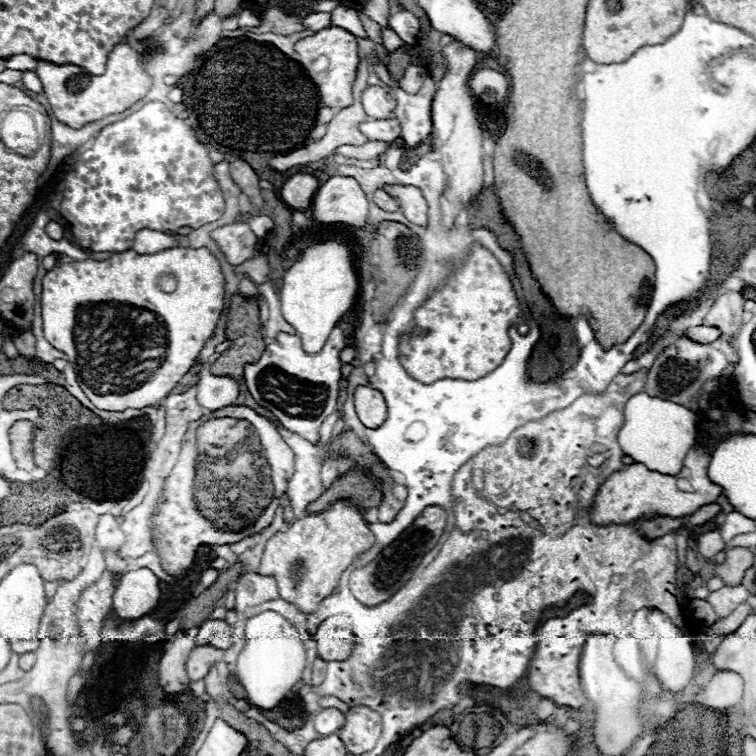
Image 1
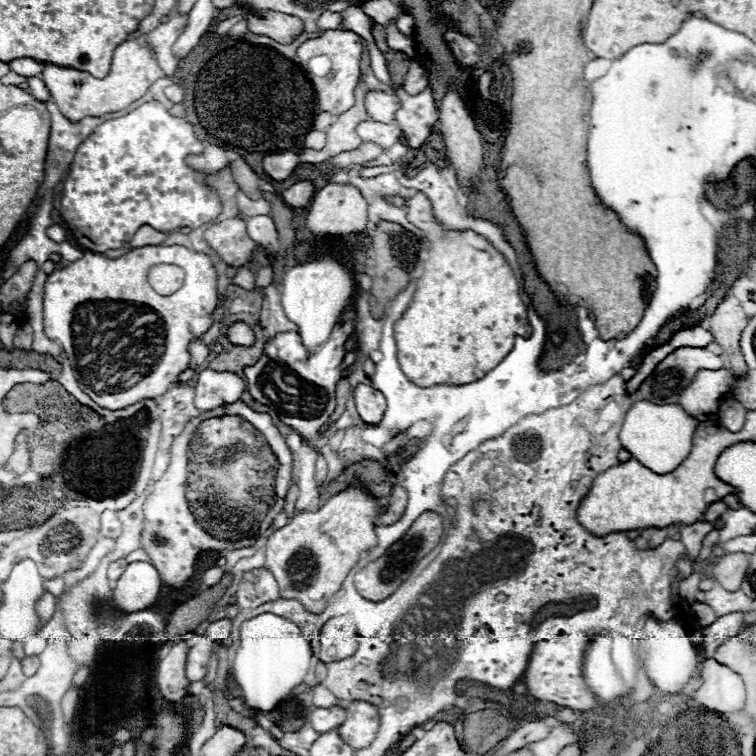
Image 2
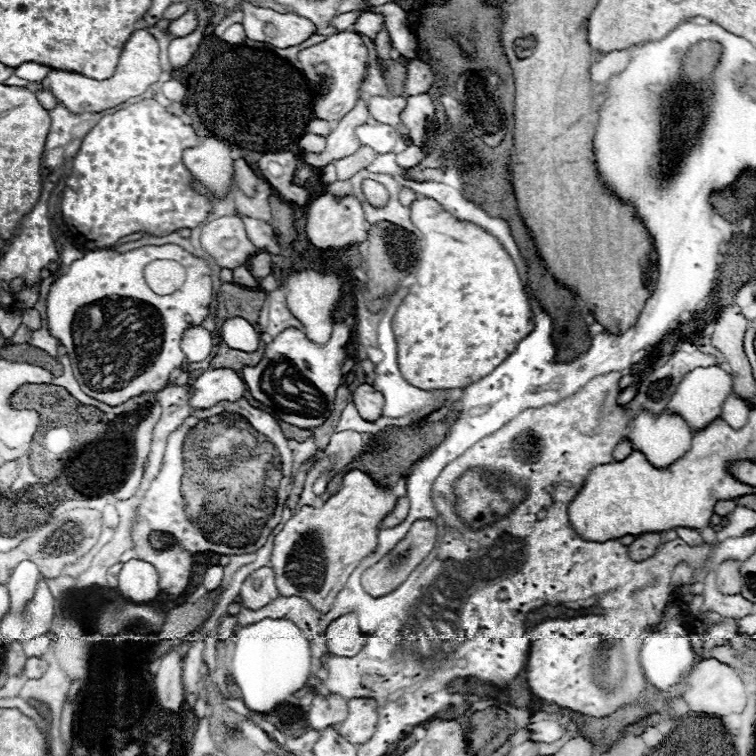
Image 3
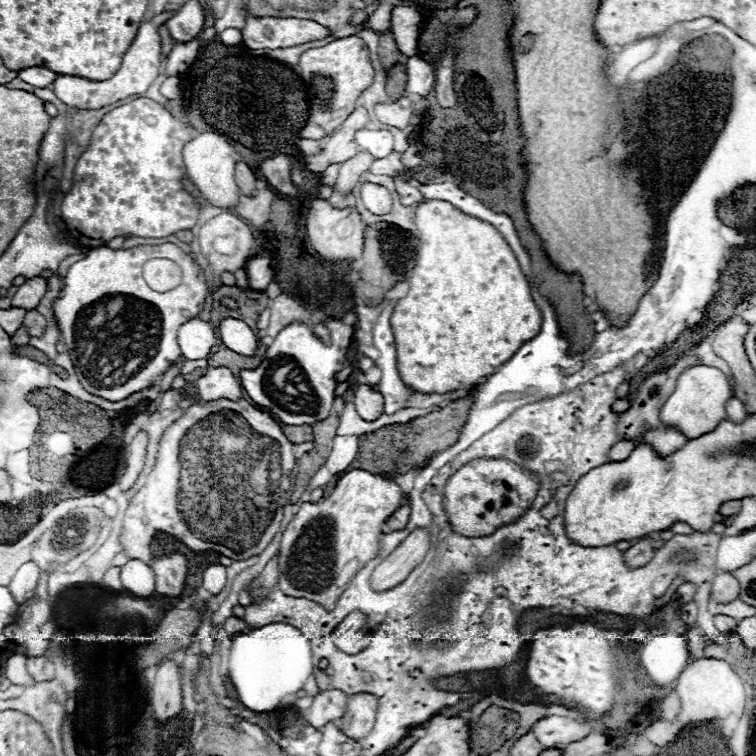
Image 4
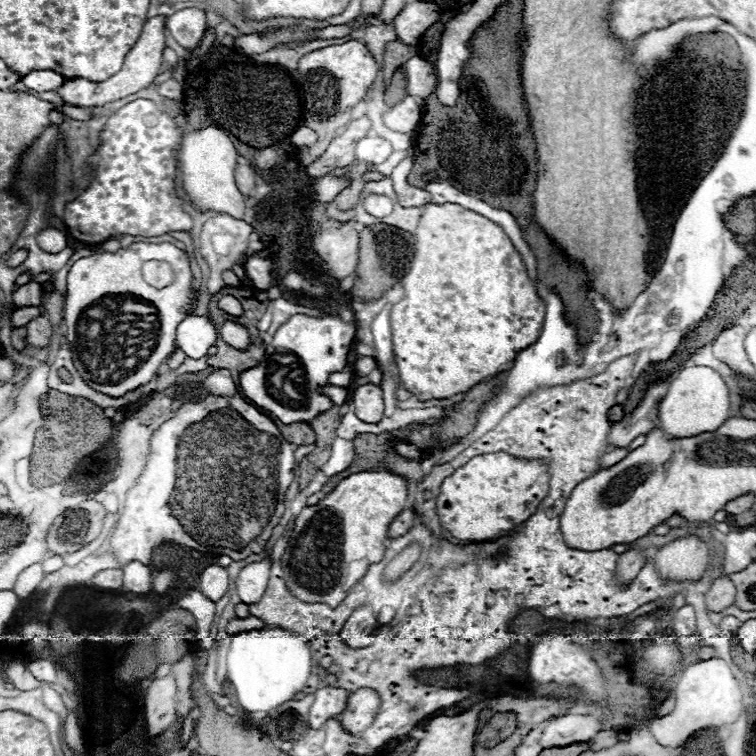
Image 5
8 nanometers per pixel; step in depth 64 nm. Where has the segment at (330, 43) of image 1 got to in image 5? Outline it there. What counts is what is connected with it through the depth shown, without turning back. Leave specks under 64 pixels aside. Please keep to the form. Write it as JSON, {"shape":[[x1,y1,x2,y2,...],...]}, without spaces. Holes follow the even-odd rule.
{"shape":[[348,40,344,44,326,46,302,56,302,60,298,62,298,74,300,82,304,84,304,126,314,128,318,132,318,142,330,144,336,130,346,126,352,108,364,98,366,90,372,86,378,74,378,64,362,42]]}

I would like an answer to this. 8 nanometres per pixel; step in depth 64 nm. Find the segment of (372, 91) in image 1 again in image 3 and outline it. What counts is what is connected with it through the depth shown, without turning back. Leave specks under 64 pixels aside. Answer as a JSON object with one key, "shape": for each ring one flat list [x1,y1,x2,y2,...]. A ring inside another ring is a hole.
{"shape":[[372,96,368,100,368,112,374,120,382,124,396,126,400,124,400,112,406,106,404,96]]}

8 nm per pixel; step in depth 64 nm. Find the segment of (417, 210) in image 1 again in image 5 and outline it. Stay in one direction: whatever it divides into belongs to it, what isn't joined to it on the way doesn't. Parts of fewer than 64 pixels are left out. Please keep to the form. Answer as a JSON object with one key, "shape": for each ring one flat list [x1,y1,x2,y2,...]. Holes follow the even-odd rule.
{"shape":[[426,204,414,232,414,260,410,272,402,278,406,298,390,310,394,360,400,382,420,400,450,398,466,392,484,378,492,378,516,354,534,344,544,320,544,302,538,298,534,282,528,278,524,262,510,238,488,218,464,210,458,204]]}

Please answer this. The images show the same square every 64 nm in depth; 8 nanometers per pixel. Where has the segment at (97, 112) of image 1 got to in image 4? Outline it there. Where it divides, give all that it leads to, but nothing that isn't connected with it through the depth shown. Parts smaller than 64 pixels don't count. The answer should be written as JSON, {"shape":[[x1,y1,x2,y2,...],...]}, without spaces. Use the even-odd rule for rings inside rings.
{"shape":[[162,12,158,16,154,16,150,22,144,22,138,28,138,34,134,38,134,42,130,44,130,48,124,52,120,70,104,80,104,82,94,82,88,78,80,78,80,76,66,76,66,74,56,74,54,82,52,82,52,90,54,94,70,108,76,110,100,110,104,106,110,106,118,100,124,100,128,96,136,96,136,94,144,94,148,90,148,86,158,78,160,70,162,70,162,50,160,50,160,36,158,36,158,26,164,24,166,20,170,20,176,12]]}

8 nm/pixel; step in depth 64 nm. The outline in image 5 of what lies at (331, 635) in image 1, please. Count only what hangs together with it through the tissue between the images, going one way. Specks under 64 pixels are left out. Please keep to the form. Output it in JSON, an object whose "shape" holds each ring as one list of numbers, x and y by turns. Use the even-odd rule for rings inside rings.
{"shape":[[362,606,352,612,338,638,350,648,364,648,370,644,370,638,376,630,378,630,376,612,372,612,368,606]]}

